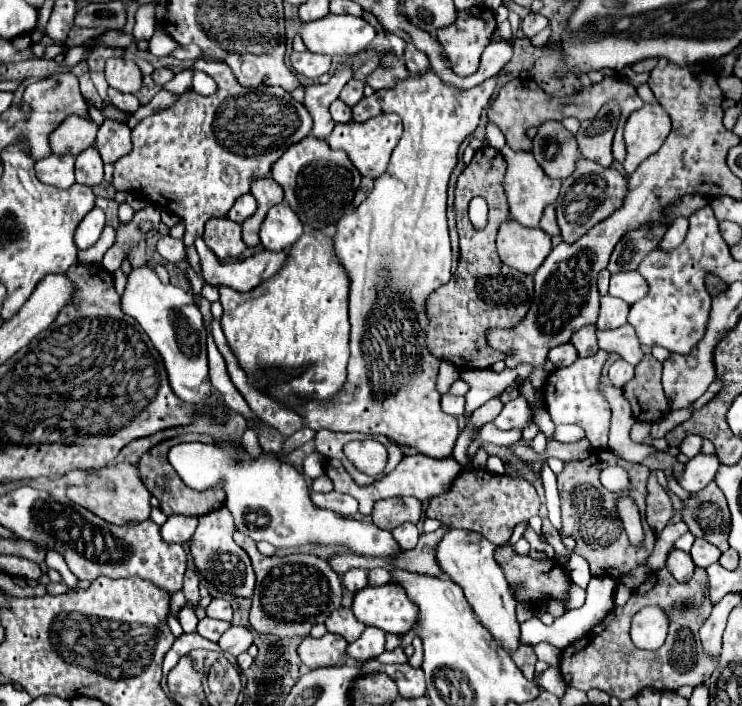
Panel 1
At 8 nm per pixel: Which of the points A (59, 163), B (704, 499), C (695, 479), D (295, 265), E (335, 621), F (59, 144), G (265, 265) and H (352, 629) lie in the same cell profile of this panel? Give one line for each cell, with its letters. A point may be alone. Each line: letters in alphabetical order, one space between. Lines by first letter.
A
B
C
D
E H
F
G

